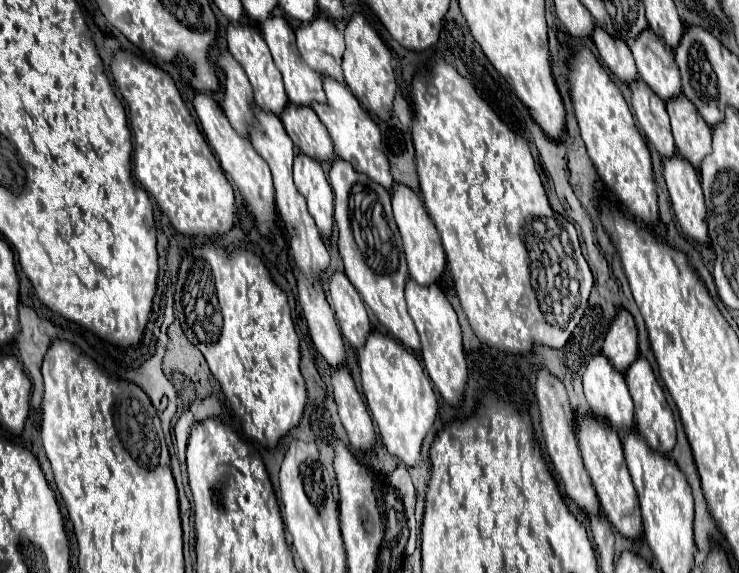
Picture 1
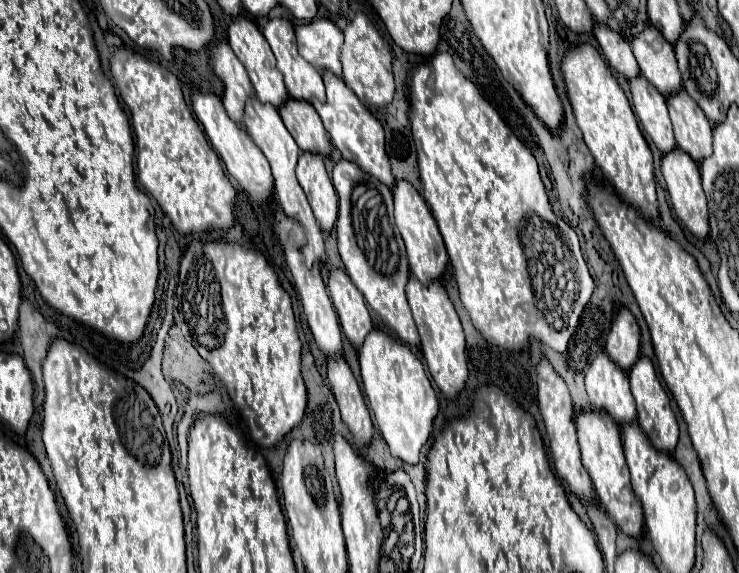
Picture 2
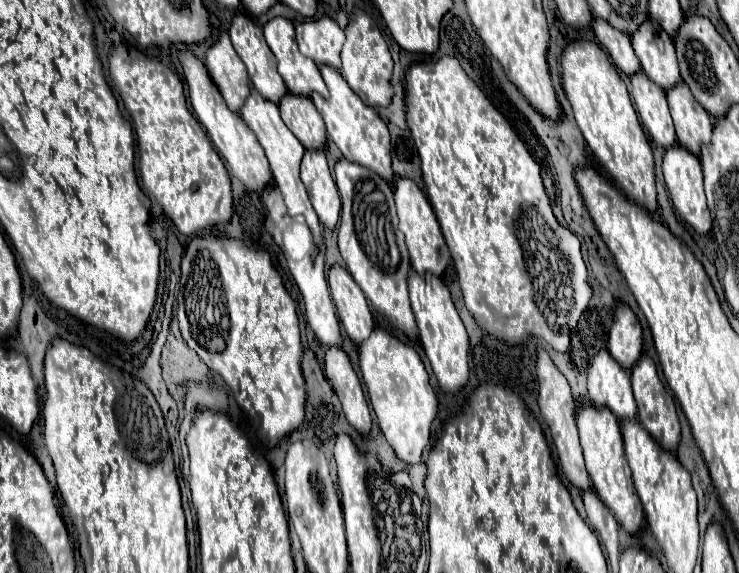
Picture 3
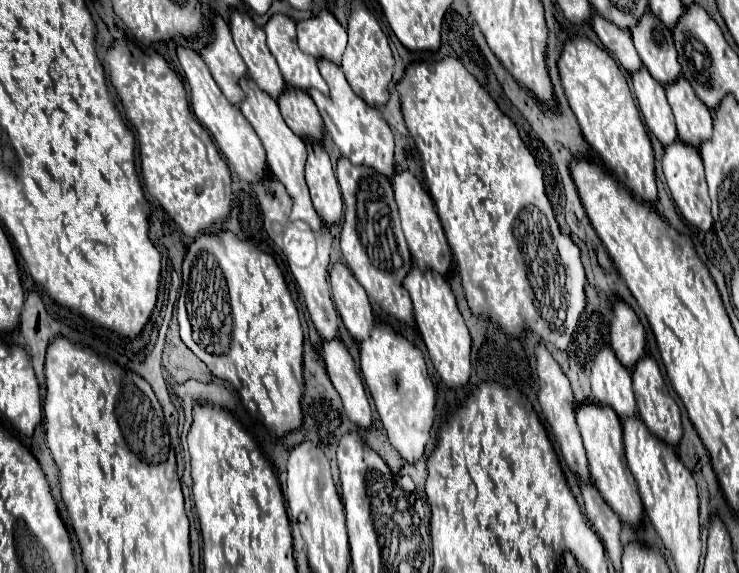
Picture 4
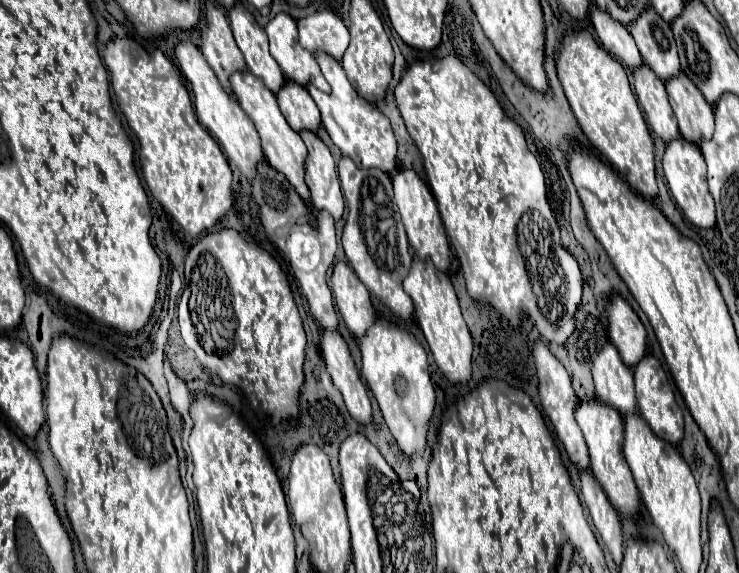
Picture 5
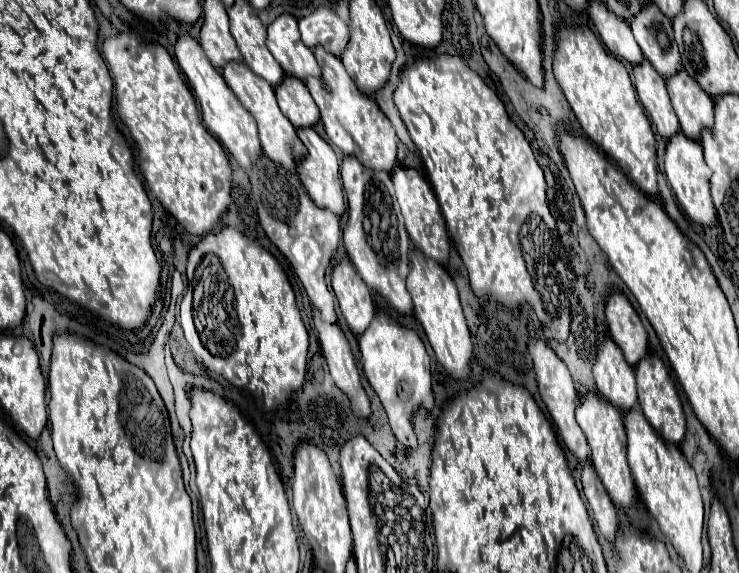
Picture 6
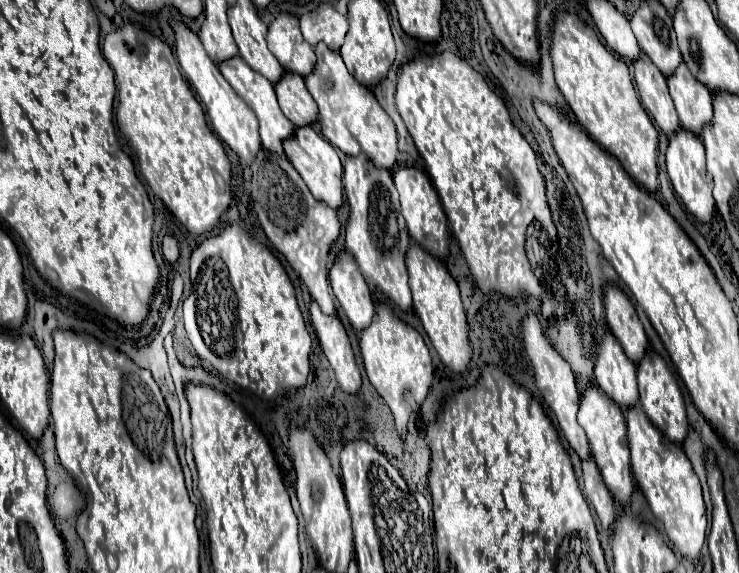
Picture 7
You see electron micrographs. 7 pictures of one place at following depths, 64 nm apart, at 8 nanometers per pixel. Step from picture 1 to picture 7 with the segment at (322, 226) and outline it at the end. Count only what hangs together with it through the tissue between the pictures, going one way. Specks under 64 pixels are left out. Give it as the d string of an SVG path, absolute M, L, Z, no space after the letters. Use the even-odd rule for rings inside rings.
M310 126L296 128L296 134L284 140L284 152L292 166L298 170L302 180L306 182L312 196L330 208L338 210L342 206L342 164L330 142L326 142L320 134L316 134Z

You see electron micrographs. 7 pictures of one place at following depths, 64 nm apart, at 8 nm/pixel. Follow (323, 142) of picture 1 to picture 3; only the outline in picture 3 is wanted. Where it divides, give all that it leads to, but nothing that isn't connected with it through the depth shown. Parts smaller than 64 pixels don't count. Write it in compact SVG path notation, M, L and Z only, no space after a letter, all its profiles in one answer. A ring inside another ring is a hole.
M286 94L280 104L280 114L290 132L304 144L306 150L324 150L326 148L326 128L324 120L316 112L308 96Z

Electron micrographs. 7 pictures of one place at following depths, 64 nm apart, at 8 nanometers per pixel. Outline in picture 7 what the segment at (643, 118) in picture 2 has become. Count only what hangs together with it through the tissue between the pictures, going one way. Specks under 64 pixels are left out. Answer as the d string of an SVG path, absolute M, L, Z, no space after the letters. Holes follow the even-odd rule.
M644 54L634 62L634 82L648 116L654 118L664 134L674 134L680 128L680 120L676 120L676 110L672 98L668 96L666 78Z

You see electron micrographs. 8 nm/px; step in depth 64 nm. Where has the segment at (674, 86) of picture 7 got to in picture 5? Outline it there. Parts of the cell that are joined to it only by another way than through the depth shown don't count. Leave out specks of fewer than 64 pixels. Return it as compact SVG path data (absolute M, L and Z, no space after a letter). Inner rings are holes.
M680 72L676 78L666 82L666 92L672 110L678 118L680 136L692 144L708 140L714 132L714 112L694 84Z

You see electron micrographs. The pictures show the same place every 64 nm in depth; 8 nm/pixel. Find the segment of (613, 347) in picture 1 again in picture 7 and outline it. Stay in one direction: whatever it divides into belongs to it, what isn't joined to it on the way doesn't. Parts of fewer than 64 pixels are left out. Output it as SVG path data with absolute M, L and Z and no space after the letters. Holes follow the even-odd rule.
M612 286L604 294L604 308L606 308L608 326L616 336L616 340L622 344L626 356L634 364L640 362L648 340L646 340L642 322L638 320L638 314L632 302L628 300L628 296L620 288Z

